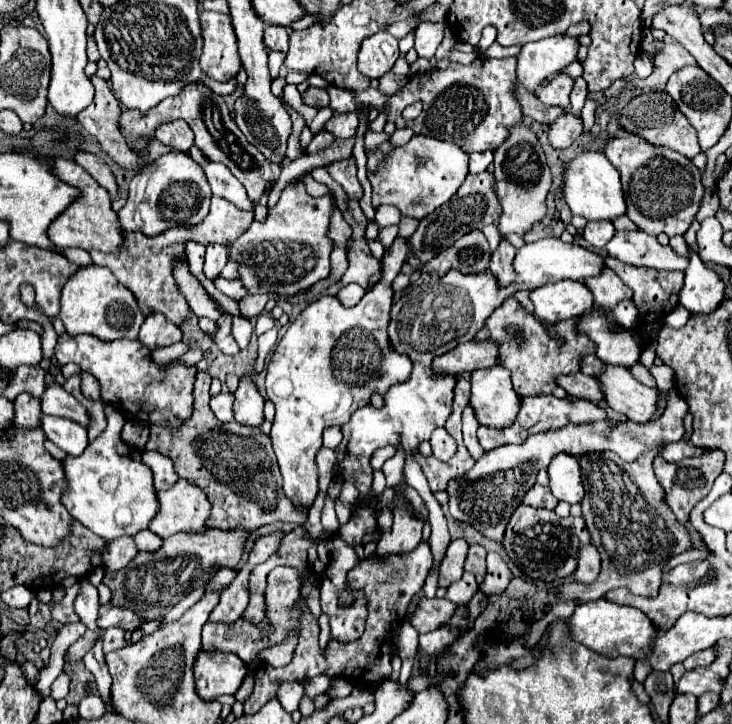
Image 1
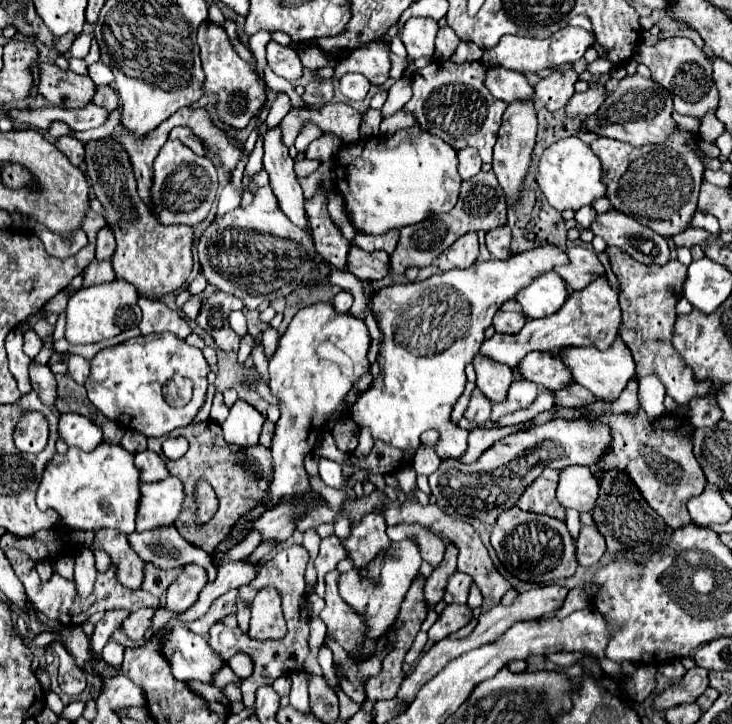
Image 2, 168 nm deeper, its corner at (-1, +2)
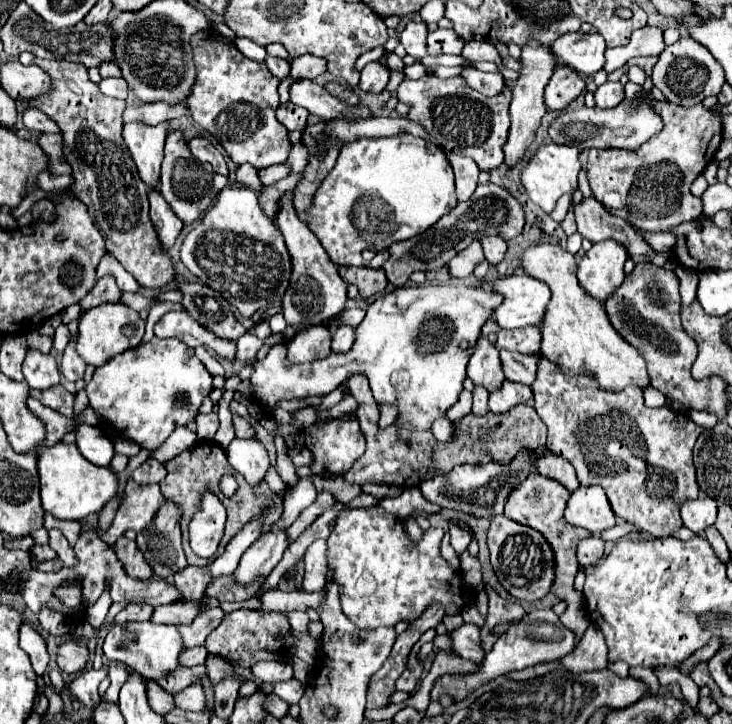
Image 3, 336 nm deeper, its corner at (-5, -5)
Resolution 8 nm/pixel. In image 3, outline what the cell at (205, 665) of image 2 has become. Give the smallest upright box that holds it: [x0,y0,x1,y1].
[103,621,183,681]

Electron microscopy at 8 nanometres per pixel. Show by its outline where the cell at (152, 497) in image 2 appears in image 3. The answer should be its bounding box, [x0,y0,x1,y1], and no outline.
[79,479,163,543]

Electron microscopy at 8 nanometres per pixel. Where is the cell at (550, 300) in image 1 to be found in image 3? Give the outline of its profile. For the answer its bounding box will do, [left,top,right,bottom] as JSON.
[493,273,551,329]

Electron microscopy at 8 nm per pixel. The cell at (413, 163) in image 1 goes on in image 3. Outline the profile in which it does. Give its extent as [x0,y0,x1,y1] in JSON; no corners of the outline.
[297,133,457,267]

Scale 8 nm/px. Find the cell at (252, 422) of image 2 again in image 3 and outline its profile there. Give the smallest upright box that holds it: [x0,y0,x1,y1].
[227,439,269,485]

